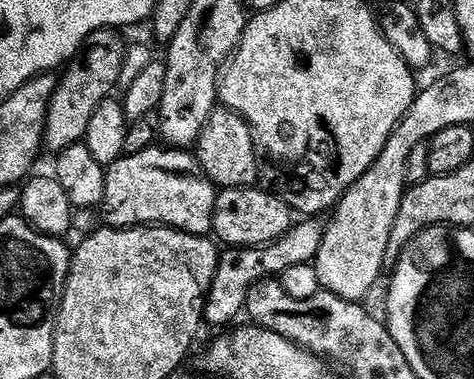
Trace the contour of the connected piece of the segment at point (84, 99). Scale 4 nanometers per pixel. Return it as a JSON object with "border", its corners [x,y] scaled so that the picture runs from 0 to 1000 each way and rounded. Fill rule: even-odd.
{"border":[[[249,82],[198,84],[186,100],[173,137],[139,172],[129,208],[116,224],[116,245],[99,293],[99,340],[91,356],[97,398],[127,406],[156,380],[181,372],[188,327],[222,266],[236,261],[251,232],[255,174],[264,174],[270,108],[259,108]]]}

